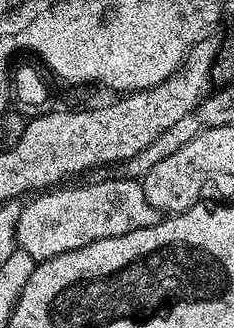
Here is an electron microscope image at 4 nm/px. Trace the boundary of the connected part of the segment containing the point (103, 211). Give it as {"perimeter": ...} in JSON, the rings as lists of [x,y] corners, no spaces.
{"perimeter":[[[135,177],[122,178],[103,179],[100,183],[87,183],[84,187],[63,185],[36,194],[30,200],[32,203],[22,208],[16,224],[18,246],[36,261],[42,261],[81,249],[93,241],[121,237],[125,233],[133,233],[133,229],[159,222],[161,213],[148,201],[142,182]]]}

